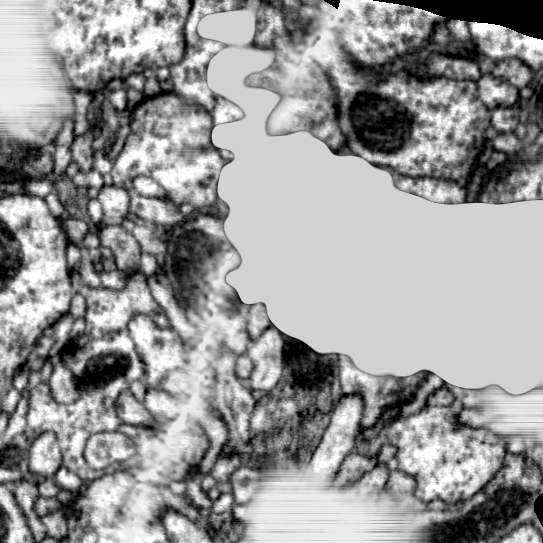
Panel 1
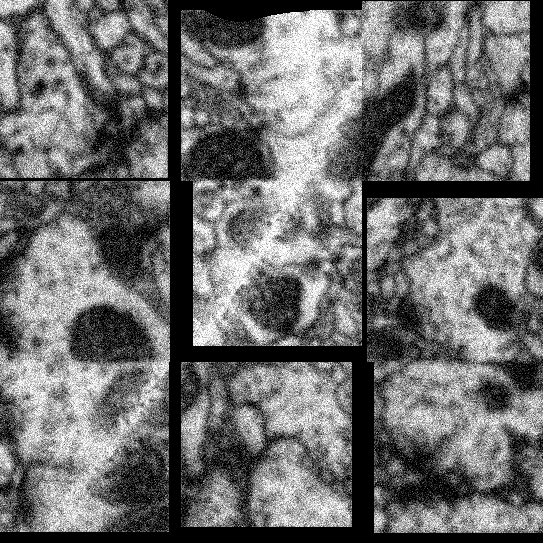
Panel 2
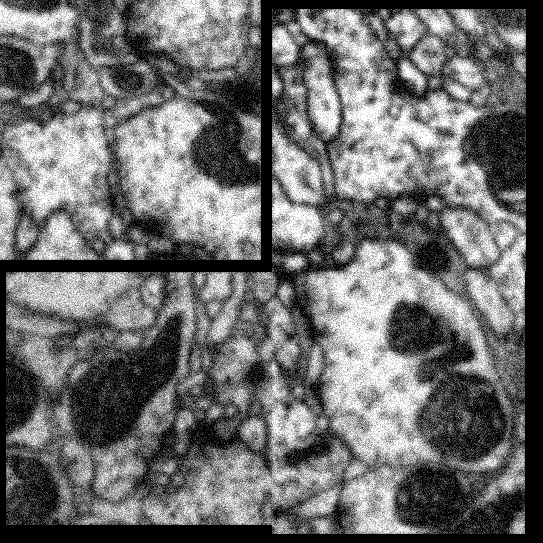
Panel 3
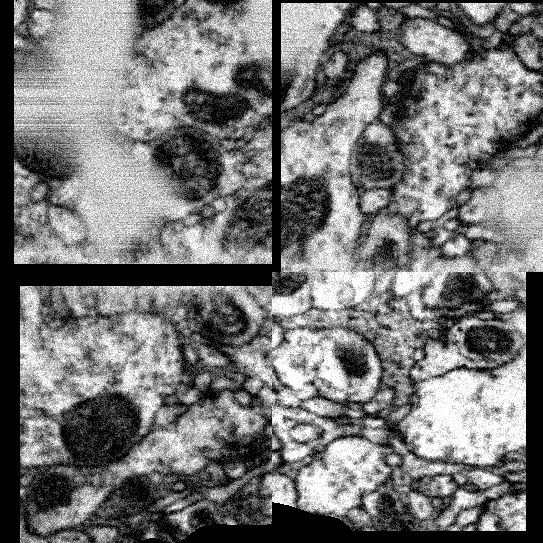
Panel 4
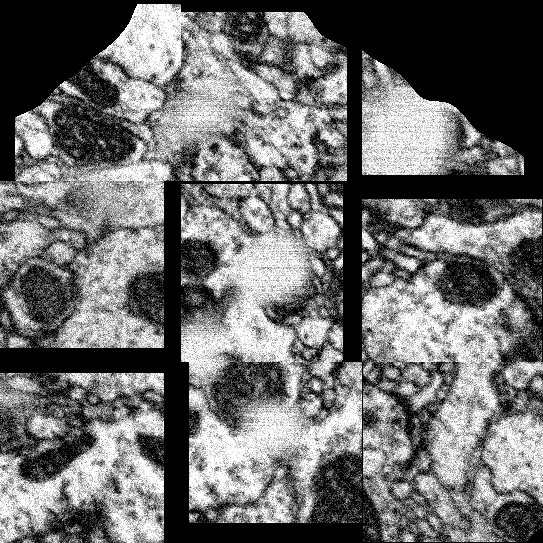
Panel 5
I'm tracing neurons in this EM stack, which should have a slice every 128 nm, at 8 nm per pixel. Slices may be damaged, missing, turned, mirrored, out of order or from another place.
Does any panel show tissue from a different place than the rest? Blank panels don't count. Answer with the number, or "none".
none

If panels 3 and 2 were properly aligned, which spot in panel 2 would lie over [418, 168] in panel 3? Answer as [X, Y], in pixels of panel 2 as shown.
[98, 149]

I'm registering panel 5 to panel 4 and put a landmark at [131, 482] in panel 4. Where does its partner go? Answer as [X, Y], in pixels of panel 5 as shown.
[466, 222]

